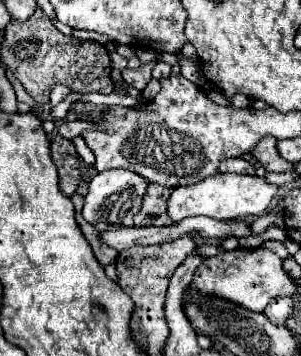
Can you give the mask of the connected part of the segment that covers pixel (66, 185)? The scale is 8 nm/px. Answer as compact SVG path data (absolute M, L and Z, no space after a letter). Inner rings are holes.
M57 135L51 141L51 151L53 151L53 161L59 169L59 183L61 191L71 197L81 181L81 171L79 171L79 159L75 153L75 147L69 139Z

